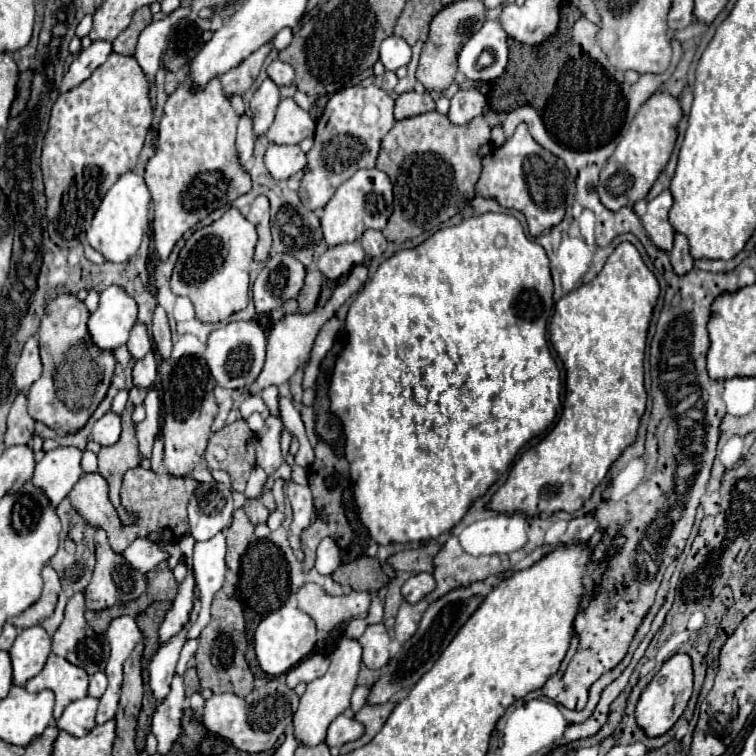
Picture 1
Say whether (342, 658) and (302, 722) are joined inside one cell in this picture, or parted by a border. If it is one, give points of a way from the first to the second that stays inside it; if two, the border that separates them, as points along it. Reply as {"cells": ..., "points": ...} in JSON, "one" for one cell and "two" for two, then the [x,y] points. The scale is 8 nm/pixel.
{"cells":"one","points":[[327,700]]}

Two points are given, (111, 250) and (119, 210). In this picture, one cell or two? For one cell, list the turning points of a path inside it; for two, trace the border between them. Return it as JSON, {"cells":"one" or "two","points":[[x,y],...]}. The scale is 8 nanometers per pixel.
{"cells":"one","points":[[119,230]]}

